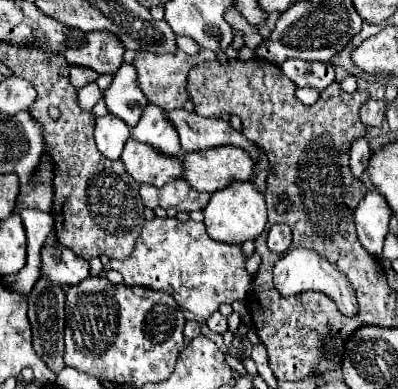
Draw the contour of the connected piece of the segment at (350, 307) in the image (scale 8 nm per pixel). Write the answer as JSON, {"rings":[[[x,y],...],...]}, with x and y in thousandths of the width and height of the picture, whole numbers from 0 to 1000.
{"rings":[[[744,635],[744,640],[729,640],[714,661],[704,661],[698,676],[688,681],[688,728],[709,758],[744,758],[744,753],[779,748],[779,743],[809,748],[844,769],[844,779],[864,810],[874,810],[874,815],[899,810],[899,774],[894,774],[884,733],[874,728],[874,712],[859,697],[849,697],[824,666],[814,666],[804,650],[794,650],[784,640]]]}

